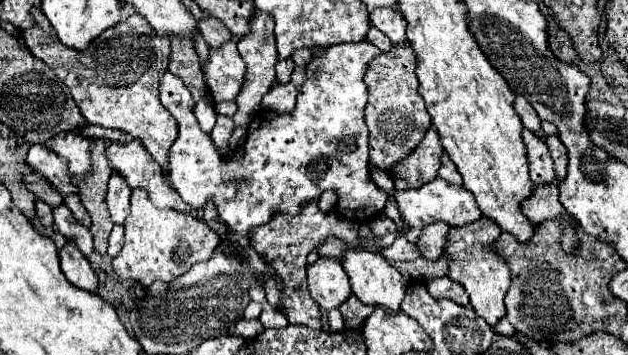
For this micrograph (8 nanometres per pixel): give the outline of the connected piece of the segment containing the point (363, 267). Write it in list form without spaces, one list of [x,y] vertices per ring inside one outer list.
[[[348,248],[342,256],[342,266],[350,276],[352,292],[362,302],[374,304],[374,306],[386,306],[392,312],[396,312],[400,308],[400,302],[404,300],[404,294],[408,288],[408,280],[382,254],[360,250],[360,248]]]

